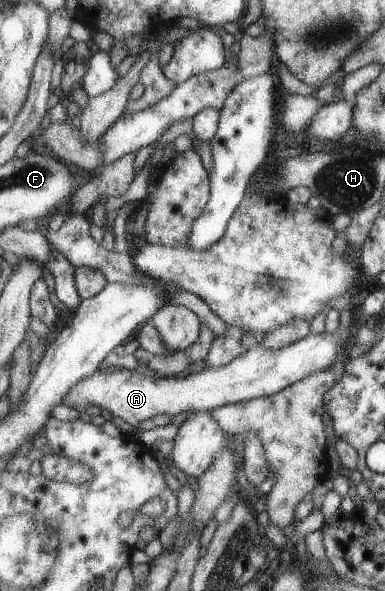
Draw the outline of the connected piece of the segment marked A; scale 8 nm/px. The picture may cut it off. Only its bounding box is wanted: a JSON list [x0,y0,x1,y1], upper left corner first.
[62,329,344,426]

